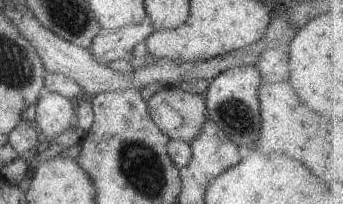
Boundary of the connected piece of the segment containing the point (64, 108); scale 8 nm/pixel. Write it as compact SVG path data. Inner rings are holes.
M43 92L36 102L34 120L48 141L70 128L73 118L73 106L67 97Z

